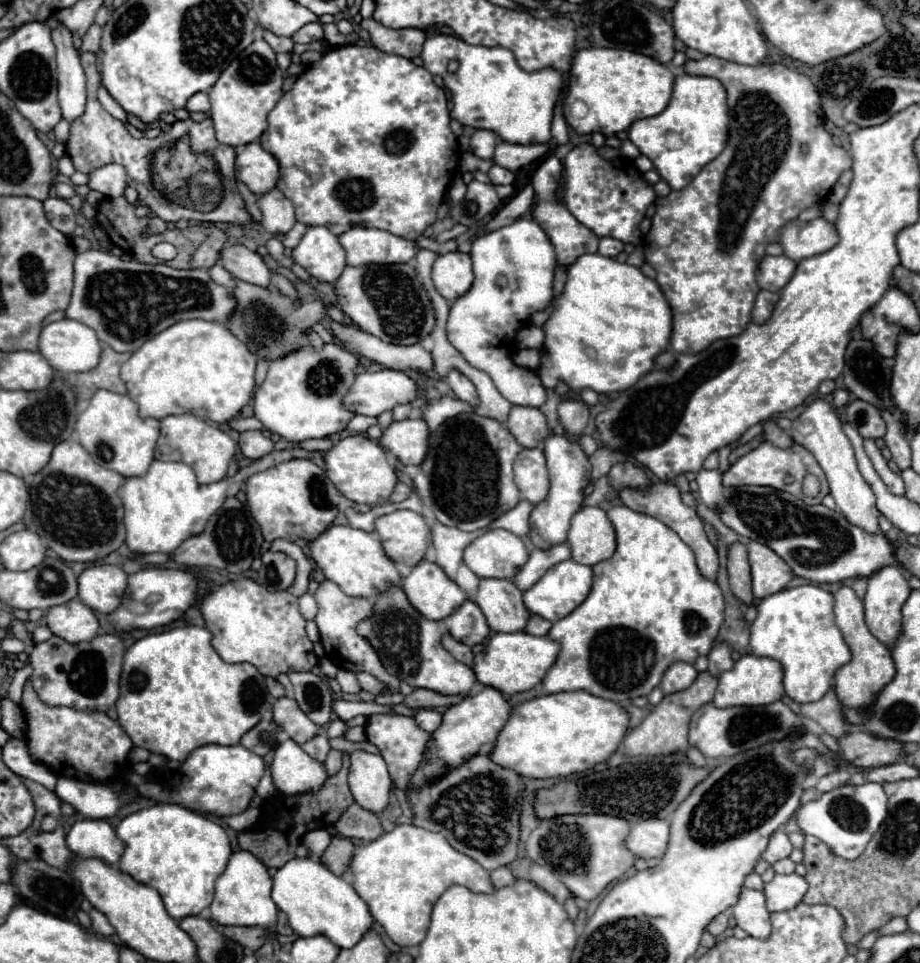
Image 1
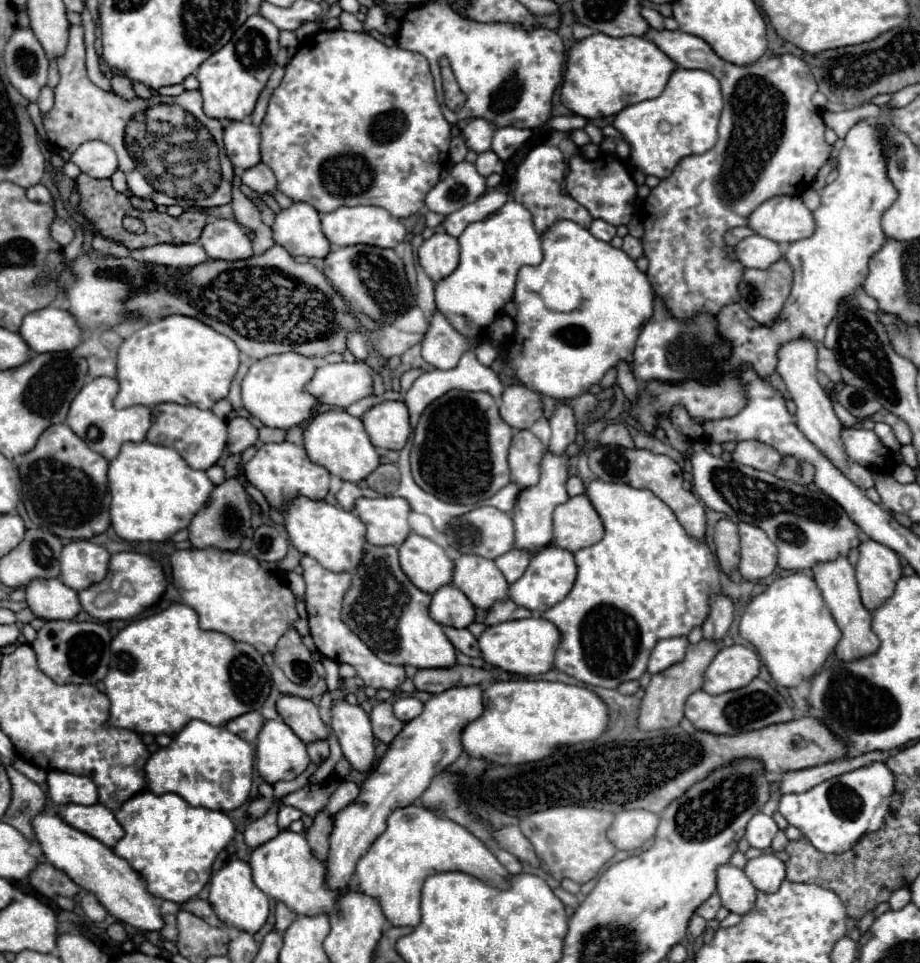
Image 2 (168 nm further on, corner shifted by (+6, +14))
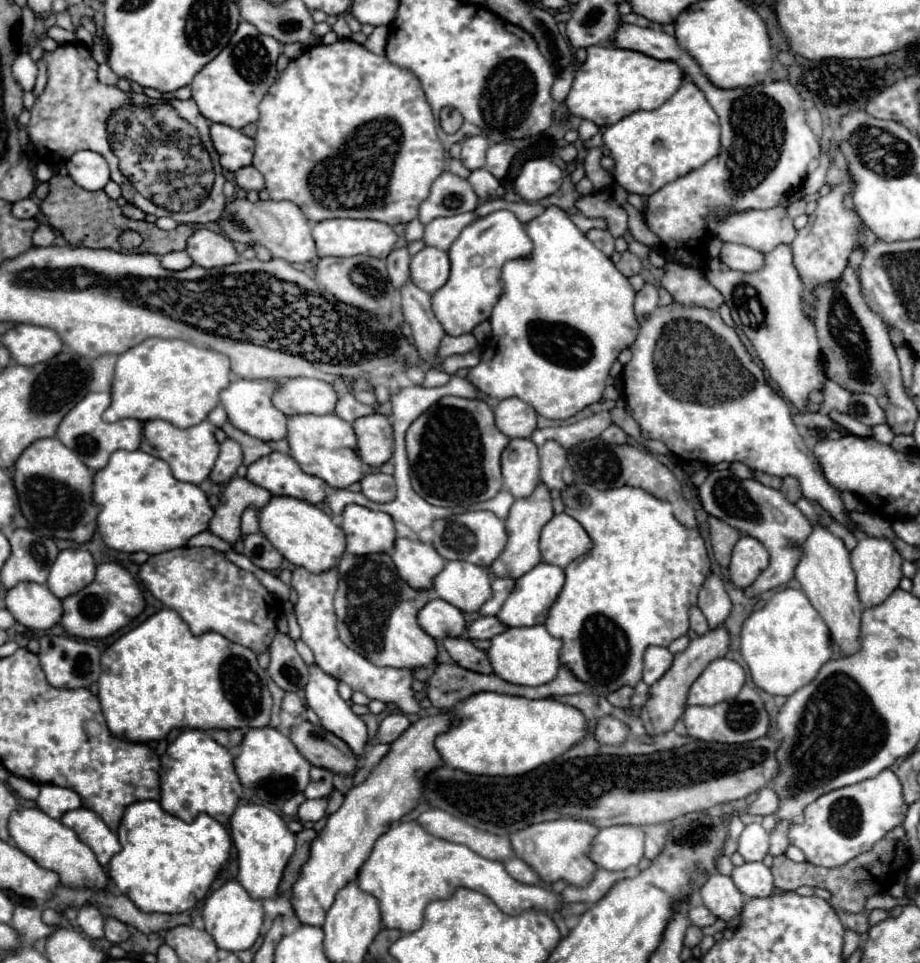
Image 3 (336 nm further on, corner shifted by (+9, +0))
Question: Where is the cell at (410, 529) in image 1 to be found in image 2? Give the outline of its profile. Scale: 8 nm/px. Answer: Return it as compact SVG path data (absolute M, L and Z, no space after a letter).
M360 497L354 511L366 525L366 541L372 545L400 545L410 535L410 505L402 497Z

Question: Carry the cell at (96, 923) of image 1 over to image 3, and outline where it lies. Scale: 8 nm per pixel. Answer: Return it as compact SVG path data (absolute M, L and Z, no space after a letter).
M85 905L85 907L79 909L77 925L79 925L91 939L103 937L103 925L105 925L105 919L103 919L103 915L101 915L93 905Z

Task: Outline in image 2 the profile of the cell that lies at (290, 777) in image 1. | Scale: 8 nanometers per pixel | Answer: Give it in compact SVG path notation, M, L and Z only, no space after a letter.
M282 719L266 721L256 739L256 767L260 777L274 785L298 777L308 765L310 757L306 745L294 735L294 731Z

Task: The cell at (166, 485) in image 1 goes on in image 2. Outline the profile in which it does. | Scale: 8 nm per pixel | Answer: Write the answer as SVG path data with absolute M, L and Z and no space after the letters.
M124 443L118 457L110 461L108 467L108 489L110 489L110 519L118 537L126 541L168 541L180 529L186 529L192 517L204 507L214 485L204 471L190 469L184 459L172 449L162 445L142 443Z

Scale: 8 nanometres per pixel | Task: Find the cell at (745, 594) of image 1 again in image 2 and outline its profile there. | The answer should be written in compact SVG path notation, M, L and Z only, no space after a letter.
M720 519L714 527L714 543L716 555L726 573L738 567L740 561L740 539L738 539L738 525L730 519Z

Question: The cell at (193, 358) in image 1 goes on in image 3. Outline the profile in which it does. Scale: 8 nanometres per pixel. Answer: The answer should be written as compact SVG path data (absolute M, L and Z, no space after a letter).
M151 337L121 353L115 365L111 387L111 405L105 411L105 421L133 417L139 421L163 419L175 427L193 427L221 403L219 395L229 387L229 359L217 351L197 347L183 339Z

